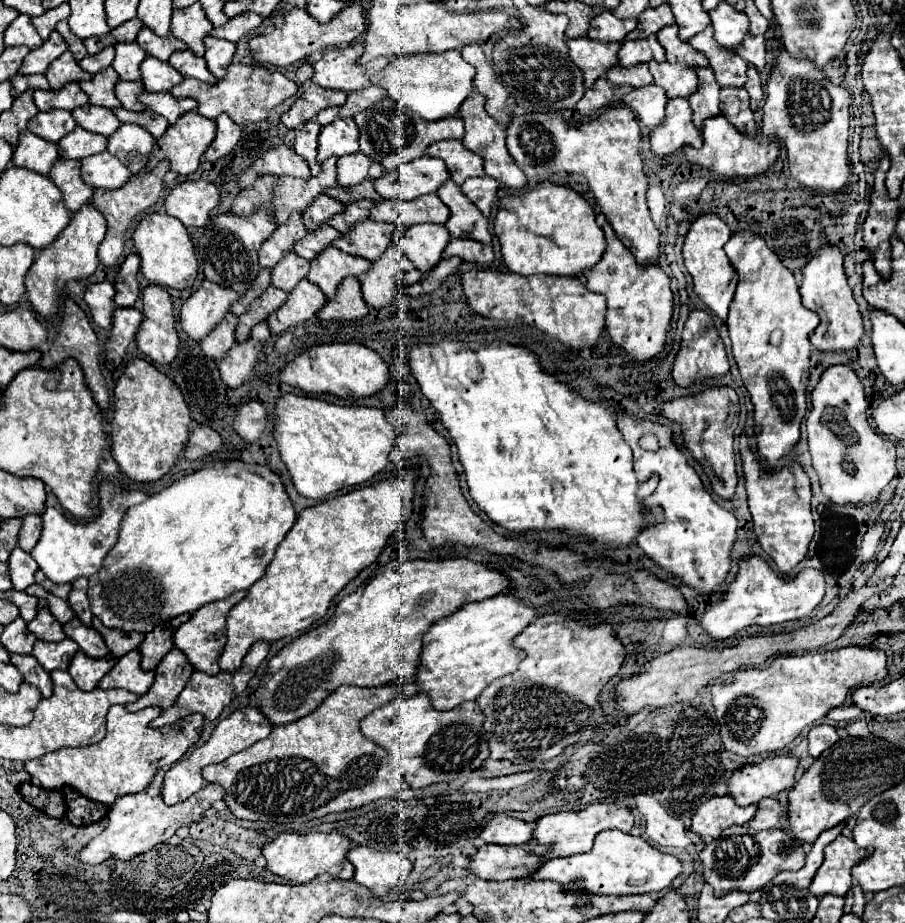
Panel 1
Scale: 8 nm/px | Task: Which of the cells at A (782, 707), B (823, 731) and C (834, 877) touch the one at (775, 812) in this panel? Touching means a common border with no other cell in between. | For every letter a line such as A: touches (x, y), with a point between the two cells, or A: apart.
A: apart
B: apart
C: apart

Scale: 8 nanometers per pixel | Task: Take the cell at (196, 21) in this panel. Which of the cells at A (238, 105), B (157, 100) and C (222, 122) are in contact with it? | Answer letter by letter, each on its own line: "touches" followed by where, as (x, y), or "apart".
A: apart
B: apart
C: apart

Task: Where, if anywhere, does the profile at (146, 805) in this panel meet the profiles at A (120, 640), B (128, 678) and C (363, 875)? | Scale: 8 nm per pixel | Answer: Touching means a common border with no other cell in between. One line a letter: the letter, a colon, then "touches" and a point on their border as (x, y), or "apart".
A: apart
B: apart
C: apart

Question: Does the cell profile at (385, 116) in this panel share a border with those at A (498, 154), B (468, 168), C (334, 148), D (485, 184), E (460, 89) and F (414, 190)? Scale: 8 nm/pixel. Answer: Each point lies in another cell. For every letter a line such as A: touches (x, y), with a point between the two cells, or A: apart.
A: touches (463, 125)
B: touches (440, 140)
C: touches (359, 133)
D: apart
E: touches (418, 114)
F: touches (404, 163)

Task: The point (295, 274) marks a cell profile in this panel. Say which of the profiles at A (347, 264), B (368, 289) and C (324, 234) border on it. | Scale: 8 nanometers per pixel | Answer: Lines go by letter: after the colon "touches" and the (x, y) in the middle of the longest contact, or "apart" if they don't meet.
A: touches (309, 270)
B: apart
C: touches (301, 257)

